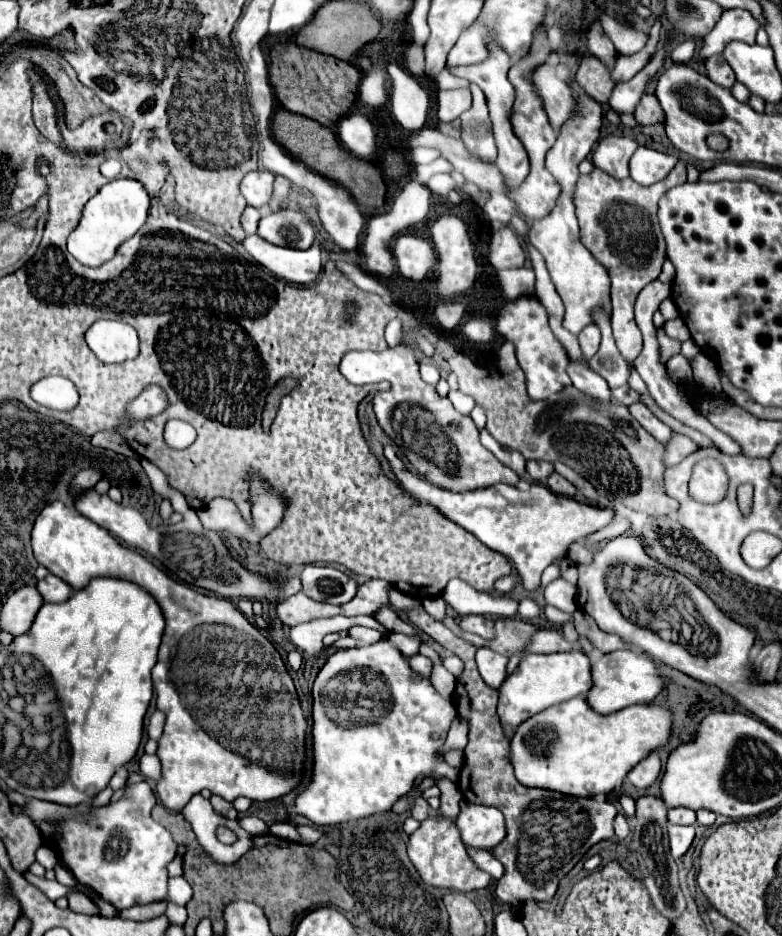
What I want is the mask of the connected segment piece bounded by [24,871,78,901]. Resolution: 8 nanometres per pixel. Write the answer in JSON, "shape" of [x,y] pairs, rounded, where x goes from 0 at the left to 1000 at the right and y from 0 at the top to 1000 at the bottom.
{"shape":[[[31,933],[33,935],[33,939],[38,941],[38,943],[43,943],[43,946],[49,946],[54,952],[56,952],[56,956],[61,956],[61,960],[66,960],[66,963],[72,963],[72,960],[77,960],[77,958],[87,958],[90,954],[100,954],[100,948],[84,948],[84,946],[77,946],[74,941],[61,941],[61,939],[51,939],[51,937],[43,937],[41,933]]]}

